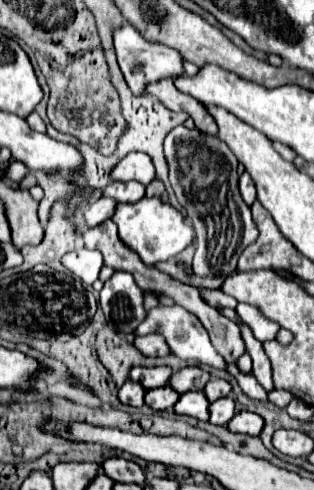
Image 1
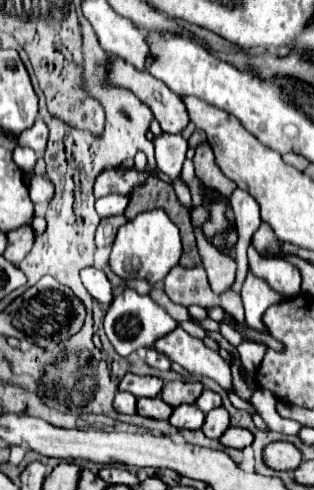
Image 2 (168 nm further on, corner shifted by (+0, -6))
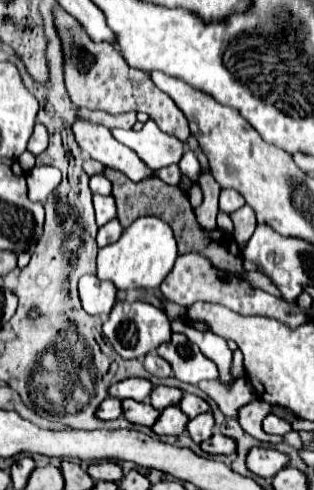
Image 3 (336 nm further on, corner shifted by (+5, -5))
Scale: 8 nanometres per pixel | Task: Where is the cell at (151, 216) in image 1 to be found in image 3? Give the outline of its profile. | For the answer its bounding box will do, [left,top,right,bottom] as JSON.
[97,217,177,289]

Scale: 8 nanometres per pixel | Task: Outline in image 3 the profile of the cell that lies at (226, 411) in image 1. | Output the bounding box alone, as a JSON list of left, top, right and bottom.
[187,411,215,443]

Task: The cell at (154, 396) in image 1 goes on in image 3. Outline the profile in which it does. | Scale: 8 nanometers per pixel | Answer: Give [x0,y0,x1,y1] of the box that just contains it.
[123,399,159,427]

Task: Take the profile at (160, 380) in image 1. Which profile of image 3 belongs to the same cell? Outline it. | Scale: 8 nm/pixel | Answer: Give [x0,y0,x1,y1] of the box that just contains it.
[109,377,153,401]

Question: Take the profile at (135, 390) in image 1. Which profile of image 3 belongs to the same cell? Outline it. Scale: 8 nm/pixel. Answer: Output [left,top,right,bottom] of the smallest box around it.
[97,397,123,419]

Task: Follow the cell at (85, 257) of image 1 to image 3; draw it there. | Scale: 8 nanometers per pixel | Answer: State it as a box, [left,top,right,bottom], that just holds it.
[79,275,115,317]

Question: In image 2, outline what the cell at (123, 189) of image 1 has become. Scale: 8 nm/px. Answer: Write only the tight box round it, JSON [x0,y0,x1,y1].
[96,194,128,218]

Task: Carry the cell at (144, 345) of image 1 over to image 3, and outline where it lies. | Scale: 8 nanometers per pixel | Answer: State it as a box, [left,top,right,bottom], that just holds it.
[145,351,171,377]

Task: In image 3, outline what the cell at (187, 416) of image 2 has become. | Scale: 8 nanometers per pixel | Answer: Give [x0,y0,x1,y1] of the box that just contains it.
[151,407,189,435]

